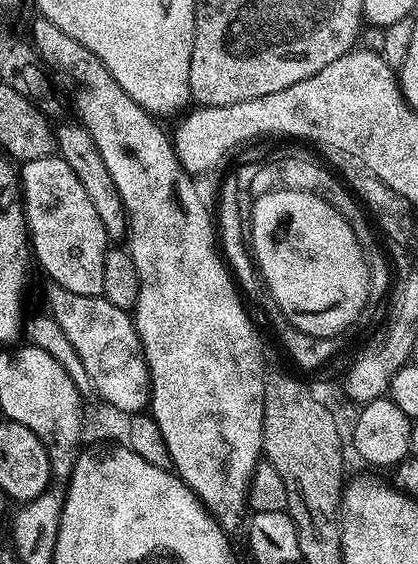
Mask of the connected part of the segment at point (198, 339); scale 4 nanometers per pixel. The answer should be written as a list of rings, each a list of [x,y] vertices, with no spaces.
[[[41,17],[35,19],[32,46],[37,51],[39,60],[56,76],[57,86],[59,83],[70,94],[70,99],[74,102],[74,111],[78,114],[77,122],[84,129],[88,129],[88,133],[92,133],[92,141],[96,141],[96,149],[100,149],[100,157],[104,157],[104,169],[108,169],[108,173],[120,193],[122,208],[126,211],[128,240],[130,239],[128,252],[139,277],[139,295],[137,301],[135,301],[132,316],[150,374],[149,414],[154,416],[156,425],[160,425],[160,434],[168,445],[168,453],[174,462],[173,470],[178,478],[183,479],[190,486],[194,496],[210,510],[211,515],[217,519],[218,524],[227,533],[234,533],[234,530],[238,527],[238,522],[242,519],[242,510],[244,512],[247,510],[250,479],[254,475],[254,469],[258,466],[262,455],[264,389],[266,388],[268,368],[266,368],[265,361],[262,360],[262,343],[258,340],[258,331],[254,328],[254,323],[250,320],[245,305],[242,304],[243,296],[236,286],[236,280],[216,246],[215,220],[212,218],[211,212],[210,215],[206,212],[206,207],[202,204],[197,189],[194,188],[195,180],[182,168],[182,162],[178,160],[178,155],[174,152],[174,144],[168,131],[165,131],[158,124],[161,122],[155,116],[144,110],[140,105],[136,105],[136,101],[132,101],[132,97],[128,97],[128,93],[124,93],[124,89],[120,89],[116,77],[112,77],[112,73],[108,73],[108,69],[102,64],[100,57],[96,57],[96,53],[92,53],[92,49],[84,49],[84,45],[80,45],[80,41],[76,41],[76,37],[68,37],[68,33],[64,33],[64,29],[60,29],[60,25],[52,25],[52,21]]]

